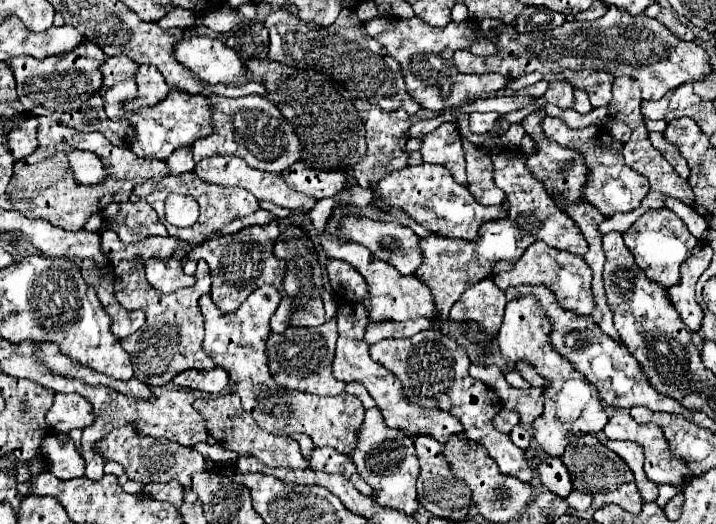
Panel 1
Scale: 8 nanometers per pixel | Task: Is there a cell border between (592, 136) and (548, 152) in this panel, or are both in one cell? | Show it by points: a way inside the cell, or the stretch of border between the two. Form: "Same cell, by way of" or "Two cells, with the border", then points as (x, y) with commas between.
Two cells, with the border (546, 115), (540, 120), (540, 126), (545, 137), (555, 141), (561, 147), (577, 150), (583, 156), (587, 168), (586, 183), (582, 188), (584, 200)

